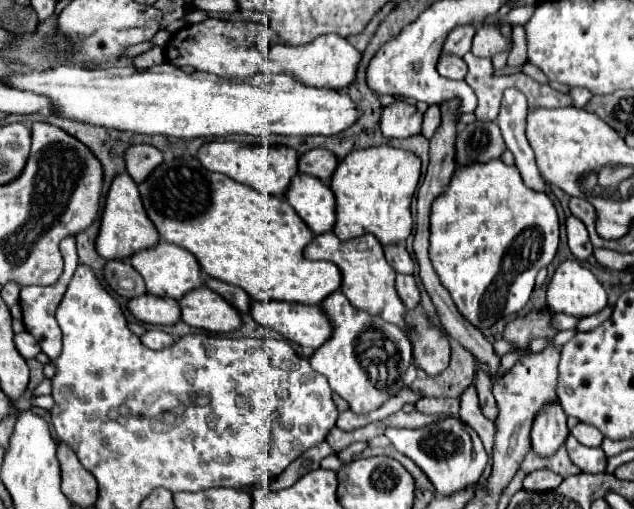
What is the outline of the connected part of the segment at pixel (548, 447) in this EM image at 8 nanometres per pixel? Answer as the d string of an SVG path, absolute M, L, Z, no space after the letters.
M547 404L539 416L533 420L531 428L531 442L533 450L539 456L553 456L559 446L563 446L569 430L567 430L567 416L559 404Z

